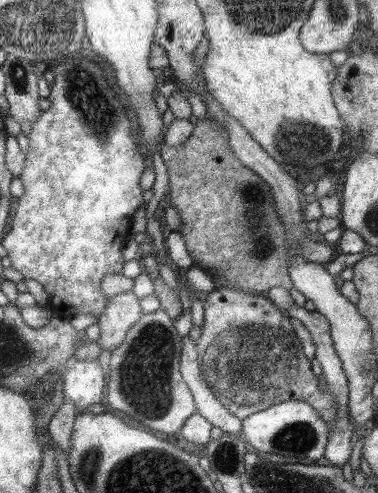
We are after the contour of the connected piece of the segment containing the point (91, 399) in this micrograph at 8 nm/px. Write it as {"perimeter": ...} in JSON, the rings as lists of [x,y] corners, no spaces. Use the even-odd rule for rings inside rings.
{"perimeter":[[[76,360],[64,370],[61,379],[61,403],[73,402],[76,414],[88,411],[93,403],[104,399],[106,378],[97,360]]]}

